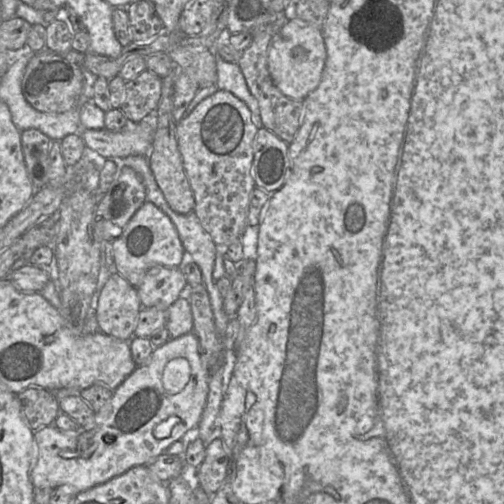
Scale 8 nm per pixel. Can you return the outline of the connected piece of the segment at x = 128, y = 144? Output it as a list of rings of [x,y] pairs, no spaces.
[[[157,112],[140,122],[129,122],[120,131],[107,129],[82,129],[84,144],[105,158],[125,158],[127,156],[148,156],[152,149],[157,128]]]

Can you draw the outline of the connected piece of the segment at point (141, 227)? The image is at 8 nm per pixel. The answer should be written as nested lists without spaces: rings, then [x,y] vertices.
[[[146,201],[132,216],[122,234],[112,242],[113,256],[118,273],[134,287],[138,287],[150,268],[164,266],[183,271],[186,251],[171,219],[150,201]]]

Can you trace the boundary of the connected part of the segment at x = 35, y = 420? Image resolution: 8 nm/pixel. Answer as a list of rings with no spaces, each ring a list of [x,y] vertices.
[[[29,387],[17,394],[22,414],[35,432],[54,423],[60,413],[53,392],[42,387]]]

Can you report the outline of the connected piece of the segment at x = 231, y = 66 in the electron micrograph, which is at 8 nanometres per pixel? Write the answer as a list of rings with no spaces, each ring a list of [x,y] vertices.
[[[217,51],[214,55],[217,65],[218,78],[216,85],[218,89],[231,92],[241,99],[251,111],[255,126],[258,129],[263,127],[258,101],[251,94],[239,64],[227,62]]]

